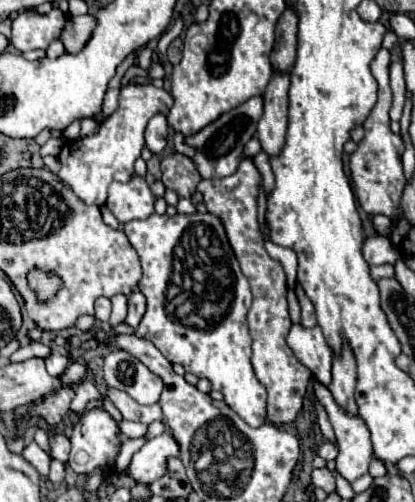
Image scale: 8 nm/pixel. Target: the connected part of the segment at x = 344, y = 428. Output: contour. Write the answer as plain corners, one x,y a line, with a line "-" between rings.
315,384
315,396
319,404
325,408
337,442
339,442
339,456
337,456
337,472
347,480
355,482
369,470
369,462
373,456
371,438
367,424
363,418
347,414
331,396
331,392
323,384

